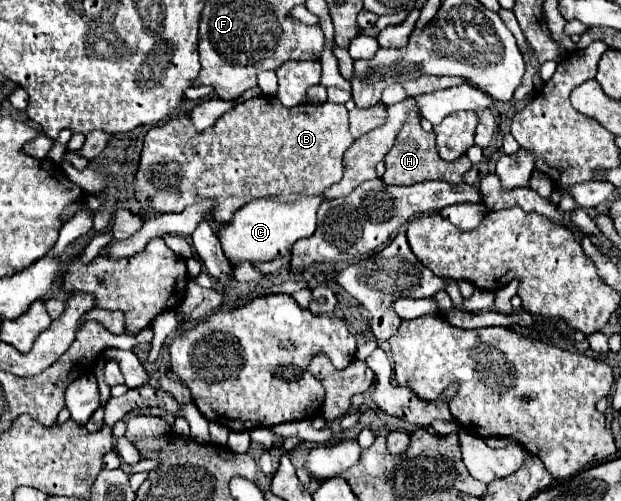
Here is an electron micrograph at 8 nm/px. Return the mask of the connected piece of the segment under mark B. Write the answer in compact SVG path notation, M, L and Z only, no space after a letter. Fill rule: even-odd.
M261 95L261 97L253 97L253 99L247 99L243 103L239 103L237 107L233 107L231 111L227 111L225 115L221 115L217 119L217 123L209 129L205 129L203 133L195 133L193 131L193 125L189 123L189 117L185 115L177 115L173 117L171 121L163 123L163 125L157 125L157 127L151 127L145 135L145 145L143 145L143 153L141 153L141 167L135 175L135 197L143 203L147 203L149 207L153 207L155 211L159 213L181 213L185 207L197 203L197 201L215 201L217 203L217 209L213 211L213 217L217 217L217 223L229 223L233 219L233 213L237 209L241 209L245 203L249 203L251 199L257 199L257 197L267 197L271 193L305 193L305 195L313 195L313 193L323 193L327 187L331 187L333 183L339 183L341 177L343 177L343 155L345 151L353 145L355 137L347 131L347 109L345 105L337 105L337 103L303 103L303 105L297 105L293 109L287 109L281 105L281 101L277 97L271 97L271 95Z

